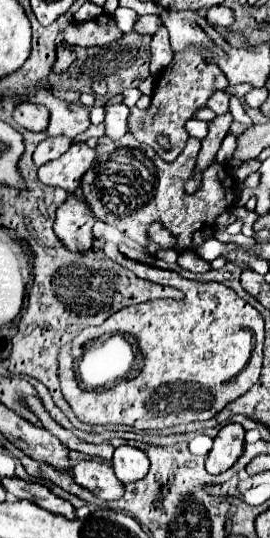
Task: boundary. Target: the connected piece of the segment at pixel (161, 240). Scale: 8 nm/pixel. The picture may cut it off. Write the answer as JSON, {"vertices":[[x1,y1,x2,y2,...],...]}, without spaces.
{"vertices":[[153,223,151,229,149,229,149,237,151,241,159,247,159,249,171,249,175,245,175,239,173,235,161,227,161,223]]}

